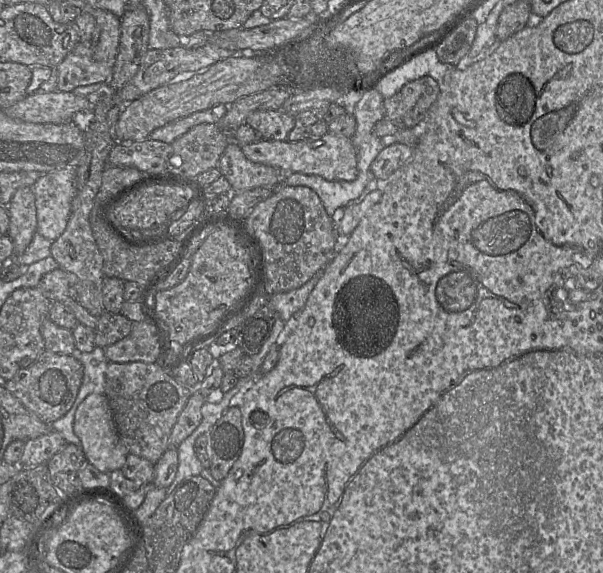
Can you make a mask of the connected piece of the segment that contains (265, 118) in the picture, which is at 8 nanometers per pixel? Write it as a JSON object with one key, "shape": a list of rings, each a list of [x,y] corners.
{"shape":[[[257,110],[248,115],[246,123],[258,130],[263,139],[286,141],[295,126],[295,116],[277,110]]]}

